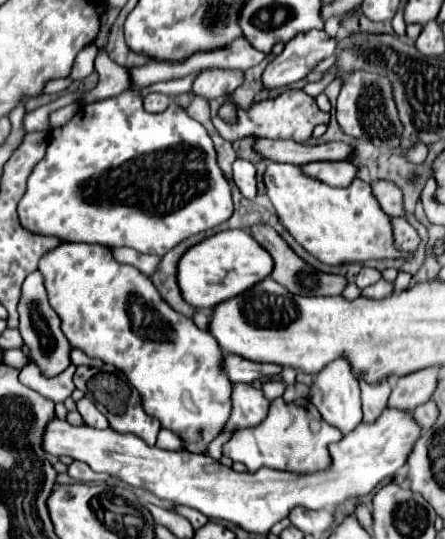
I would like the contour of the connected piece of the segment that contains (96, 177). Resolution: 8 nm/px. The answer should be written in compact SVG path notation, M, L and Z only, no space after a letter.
M242 37L224 49L196 53L182 63L148 61L142 67L128 69L132 79L130 89L116 97L82 105L78 113L60 129L50 131L50 143L44 159L34 167L28 179L28 191L18 203L22 227L40 235L54 235L64 241L100 244L107 247L144 249L148 255L162 257L182 239L212 229L232 215L230 183L216 163L216 151L206 129L194 121L180 105L170 105L164 113L146 113L142 107L140 89L148 85L179 79L202 67L220 69L250 69L258 65L266 53L250 47Z

